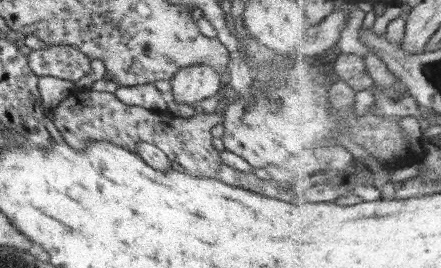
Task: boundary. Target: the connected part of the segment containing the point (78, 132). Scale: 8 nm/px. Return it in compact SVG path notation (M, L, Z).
M90 91L65 97L54 108L51 121L66 145L74 150L84 150L88 142L107 142L136 153L136 144L143 142L163 151L170 161L178 163L190 176L217 179L239 188L247 185L243 172L224 165L219 151L212 147L210 128L222 123L221 110L213 113L197 110L189 118L180 118L168 111L162 114L134 105L124 105L113 93Z

